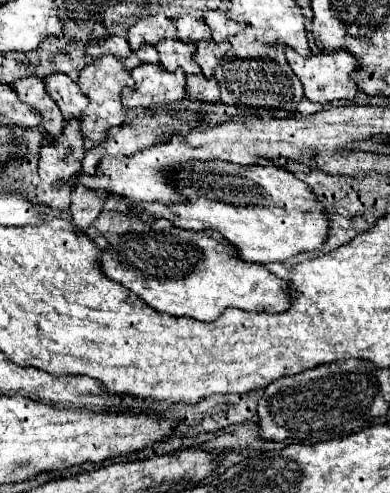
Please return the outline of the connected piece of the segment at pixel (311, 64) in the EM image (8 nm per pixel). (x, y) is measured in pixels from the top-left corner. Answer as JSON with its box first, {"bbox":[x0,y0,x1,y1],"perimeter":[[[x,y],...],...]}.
{"bbox":[284,48,358,104],"perimeter":[[[284,48],[286,50],[286,58],[290,68],[294,70],[294,74],[298,76],[298,80],[304,86],[304,96],[312,102],[318,104],[340,104],[344,100],[350,100],[356,96],[358,88],[356,84],[350,80],[350,72],[358,70],[358,62],[356,58],[352,58],[350,52],[346,50],[336,50],[332,54],[312,54],[312,56],[300,56],[296,54],[292,48]]]}

